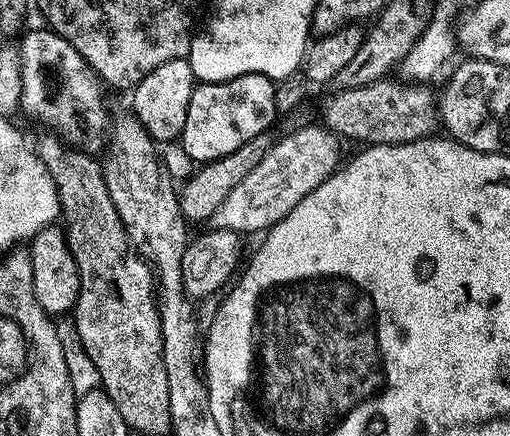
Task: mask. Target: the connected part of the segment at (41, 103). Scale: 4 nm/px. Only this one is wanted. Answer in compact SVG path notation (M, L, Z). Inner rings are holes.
M40 28L41 30L33 30L26 36L22 42L19 42L19 49L21 51L21 97L19 99L22 107L26 106L33 114L38 114L43 121L46 122L46 127L52 128L56 133L64 136L69 145L83 151L88 151L89 146L97 146L105 138L105 102L101 99L101 90L103 91L103 83L98 78L97 73L90 68L90 66L83 60L83 56L79 56L79 52L75 52L75 48L71 48L71 44L67 44L67 40L63 40L63 36L59 36L53 30L48 28Z

